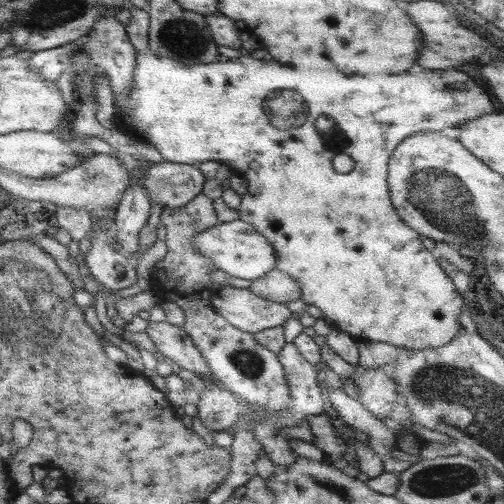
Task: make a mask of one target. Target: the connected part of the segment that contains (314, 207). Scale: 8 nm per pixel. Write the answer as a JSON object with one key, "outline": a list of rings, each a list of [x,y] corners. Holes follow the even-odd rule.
{"outline":[[[152,48],[139,55],[135,88],[125,102],[124,115],[119,114],[119,125],[132,128],[134,134],[149,140],[160,149],[168,161],[199,166],[202,162],[219,162],[230,166],[235,174],[246,178],[248,192],[242,194],[241,205],[237,208],[239,219],[248,221],[262,233],[276,251],[276,269],[291,276],[301,288],[301,299],[307,304],[314,304],[323,314],[323,318],[334,327],[347,332],[358,341],[375,340],[388,342],[394,346],[402,346],[410,350],[421,348],[436,348],[444,346],[459,333],[462,322],[459,319],[465,300],[460,296],[452,279],[444,273],[437,262],[436,254],[428,251],[422,245],[421,234],[412,230],[396,214],[392,206],[390,191],[387,183],[388,163],[394,149],[407,136],[422,131],[442,131],[445,127],[454,128],[460,124],[468,123],[478,117],[500,112],[494,106],[494,96],[482,84],[459,70],[438,70],[418,67],[420,70],[406,71],[402,74],[376,74],[372,76],[344,76],[342,72],[328,72],[324,69],[298,69],[283,65],[274,58],[270,62],[253,58],[250,54],[241,55],[238,59],[219,59],[228,62],[211,62],[210,64],[182,64],[177,60],[160,56]],[[322,114],[334,119],[336,126],[328,133],[316,132],[314,120]],[[336,154],[348,154],[354,160],[354,168],[348,173],[338,173],[332,167],[332,158]]]}

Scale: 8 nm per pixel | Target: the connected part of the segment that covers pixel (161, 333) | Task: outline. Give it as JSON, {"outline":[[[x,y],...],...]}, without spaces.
{"outline":[[[151,322],[147,330],[156,347],[180,367],[194,372],[202,380],[216,379],[208,361],[203,358],[200,347],[185,329],[170,322]]]}

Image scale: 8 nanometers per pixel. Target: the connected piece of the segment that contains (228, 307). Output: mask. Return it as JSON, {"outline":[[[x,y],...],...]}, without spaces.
{"outline":[[[226,285],[213,295],[220,314],[246,332],[260,332],[284,324],[293,314],[286,306],[256,296],[250,289]]]}

